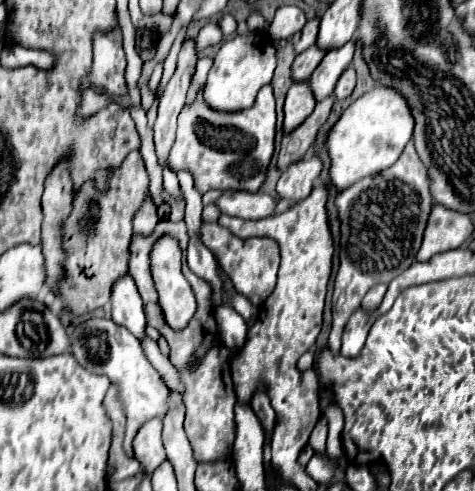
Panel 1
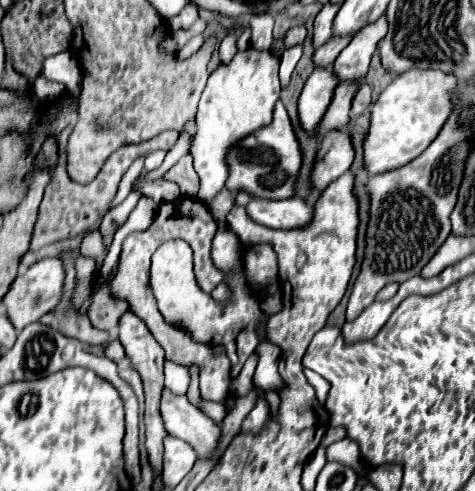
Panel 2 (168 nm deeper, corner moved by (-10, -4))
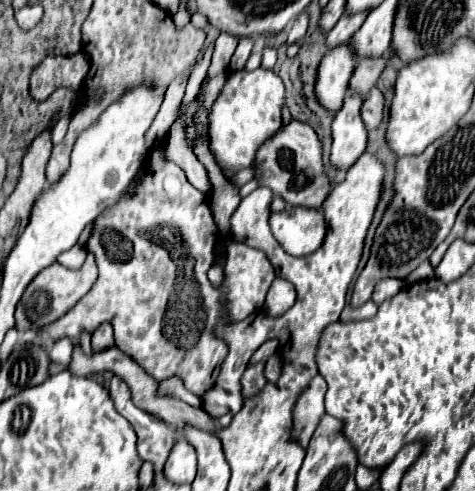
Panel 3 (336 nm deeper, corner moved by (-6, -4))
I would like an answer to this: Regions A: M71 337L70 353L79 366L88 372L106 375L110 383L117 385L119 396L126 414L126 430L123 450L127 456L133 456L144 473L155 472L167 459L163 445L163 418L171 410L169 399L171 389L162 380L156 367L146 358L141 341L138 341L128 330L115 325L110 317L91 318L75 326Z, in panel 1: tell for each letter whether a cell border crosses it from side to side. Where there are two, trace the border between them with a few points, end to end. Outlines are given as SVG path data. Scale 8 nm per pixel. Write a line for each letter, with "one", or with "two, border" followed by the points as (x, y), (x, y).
A: two, border (162, 419), (159, 417), (149, 419), (137, 430), (132, 440), (133, 455)

